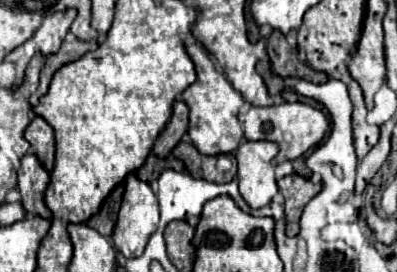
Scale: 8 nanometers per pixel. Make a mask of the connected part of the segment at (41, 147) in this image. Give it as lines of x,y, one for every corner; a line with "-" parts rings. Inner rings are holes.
35,117
25,129
25,139
31,143
31,151
39,157
47,171
55,165
55,135
51,125
43,117

